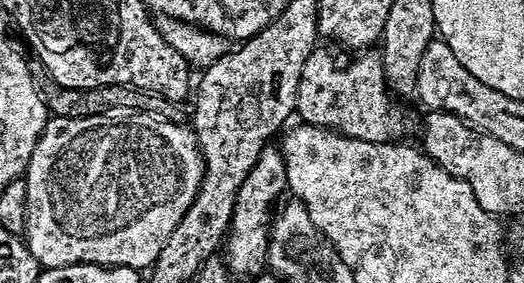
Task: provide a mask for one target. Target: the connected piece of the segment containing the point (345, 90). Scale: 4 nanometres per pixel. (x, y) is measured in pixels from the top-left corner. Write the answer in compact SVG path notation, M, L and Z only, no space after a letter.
M318 45L307 57L303 64L303 73L299 77L297 90L297 110L300 122L310 123L312 127L326 127L329 131L337 131L359 141L372 143L391 143L404 140L404 135L409 131L409 119L400 107L398 100L387 90L385 74L381 68L381 57L376 50L365 49L360 52L358 59L350 63L340 63L325 45Z

